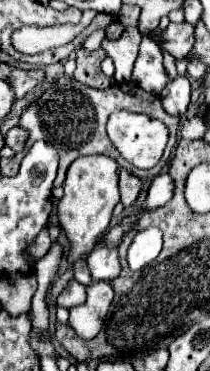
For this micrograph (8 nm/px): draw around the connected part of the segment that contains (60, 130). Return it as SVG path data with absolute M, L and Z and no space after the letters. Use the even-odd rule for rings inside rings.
M60 77L52 89L44 91L34 103L30 103L24 111L22 111L22 117L20 117L20 123L18 123L22 129L28 131L28 141L26 141L26 149L34 143L34 139L44 139L48 145L52 143L56 149L58 149L58 155L60 155L60 165L58 165L58 175L54 179L54 185L52 187L62 187L64 183L64 177L66 177L66 171L70 167L70 163L82 155L92 155L92 153L102 153L102 155L108 155L112 159L118 161L120 167L132 171L136 177L140 179L148 179L148 177L154 177L158 175L164 165L168 163L168 157L170 157L170 151L174 149L176 145L176 135L178 135L178 129L180 129L180 117L178 115L168 115L162 107L162 101L158 95L154 93L146 93L144 89L140 89L138 85L134 83L114 83L112 87L108 89L92 89L92 87L86 87L82 85L80 81L76 81L74 77L68 79L68 77ZM118 109L126 109L126 111L134 111L134 113L150 113L152 117L158 117L160 121L164 121L164 125L168 127L170 131L170 137L168 137L168 145L166 145L166 151L164 151L164 157L160 159L160 163L148 171L140 171L140 169L134 169L120 153L118 149L114 149L114 145L110 143L108 135L106 135L106 119L110 113L118 111Z

